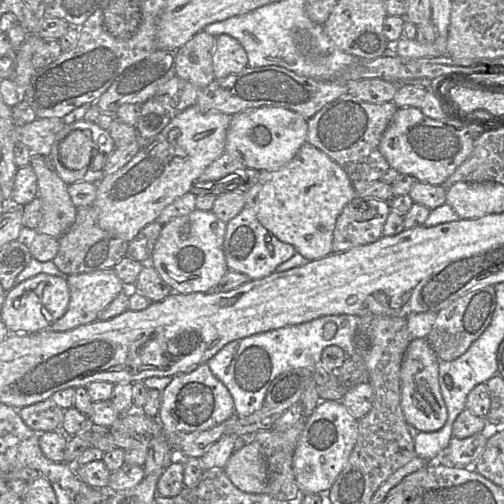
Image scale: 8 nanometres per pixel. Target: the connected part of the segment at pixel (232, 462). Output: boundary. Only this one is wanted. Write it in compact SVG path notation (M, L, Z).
M249 441L232 453L224 467L230 481L243 492L268 493L268 470L260 445Z

